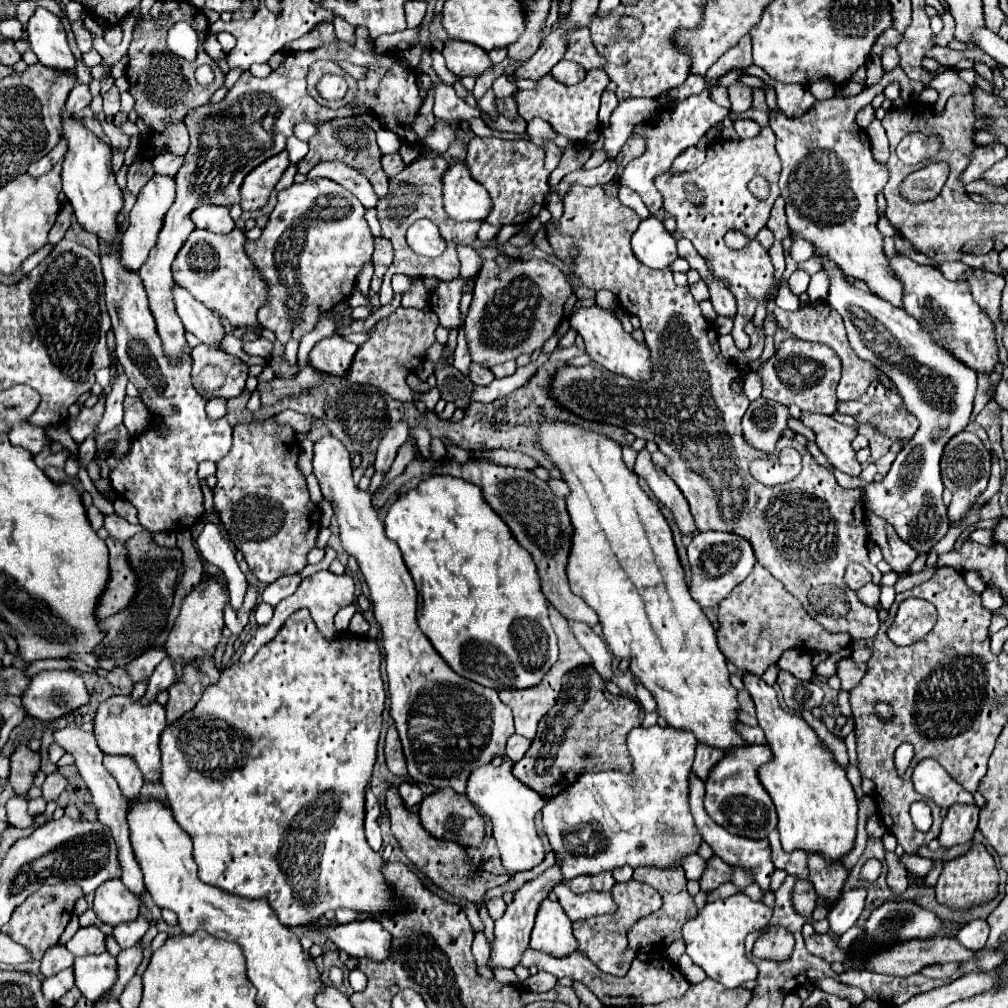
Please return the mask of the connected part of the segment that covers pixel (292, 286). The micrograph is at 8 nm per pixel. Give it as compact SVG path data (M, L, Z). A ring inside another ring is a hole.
M316 178L304 180L302 184L292 184L290 188L278 192L278 204L270 214L262 236L246 242L246 254L268 286L266 304L258 310L260 326L272 330L282 344L290 338L300 340L332 306L350 298L356 286L356 276L364 262L372 258L372 252L374 236L366 224L364 206L344 186L328 178Z

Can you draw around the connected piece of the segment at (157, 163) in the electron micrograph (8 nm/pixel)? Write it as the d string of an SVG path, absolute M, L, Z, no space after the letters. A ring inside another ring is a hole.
M164 154L164 156L158 156L156 160L152 160L156 174L164 174L164 176L174 176L178 172L180 164L182 164L182 156L172 156L172 154Z

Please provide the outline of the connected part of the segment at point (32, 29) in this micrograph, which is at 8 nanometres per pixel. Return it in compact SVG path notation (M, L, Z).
M38 8L28 20L28 38L40 64L58 72L76 74L76 58L68 46L66 30L58 16Z

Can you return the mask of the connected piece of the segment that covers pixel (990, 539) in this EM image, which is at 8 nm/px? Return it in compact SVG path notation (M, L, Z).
M982 528L974 530L974 532L970 534L970 540L978 542L978 544L984 544L984 546L994 546L994 544L996 544L992 530L982 530Z

